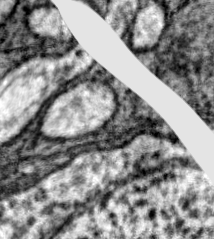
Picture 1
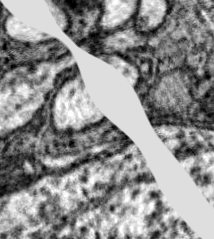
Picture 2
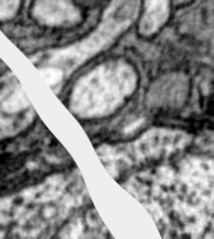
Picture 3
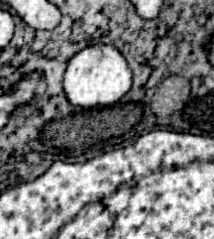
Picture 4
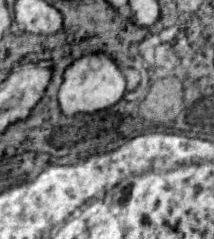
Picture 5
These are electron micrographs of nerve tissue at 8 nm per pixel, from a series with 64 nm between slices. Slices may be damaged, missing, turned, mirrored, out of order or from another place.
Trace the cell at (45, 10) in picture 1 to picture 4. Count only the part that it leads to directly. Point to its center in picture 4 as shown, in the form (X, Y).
(36, 11)

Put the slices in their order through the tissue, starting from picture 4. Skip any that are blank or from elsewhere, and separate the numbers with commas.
4, 5, 2, 3, 1

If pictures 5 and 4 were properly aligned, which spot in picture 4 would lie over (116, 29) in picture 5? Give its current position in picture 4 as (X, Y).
(122, 26)

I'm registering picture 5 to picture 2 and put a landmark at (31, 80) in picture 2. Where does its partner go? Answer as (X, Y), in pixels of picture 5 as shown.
(35, 77)

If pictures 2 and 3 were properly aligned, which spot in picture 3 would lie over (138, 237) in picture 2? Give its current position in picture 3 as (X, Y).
(163, 214)

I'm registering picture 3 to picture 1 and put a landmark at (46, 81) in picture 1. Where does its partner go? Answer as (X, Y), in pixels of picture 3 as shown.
(64, 66)

